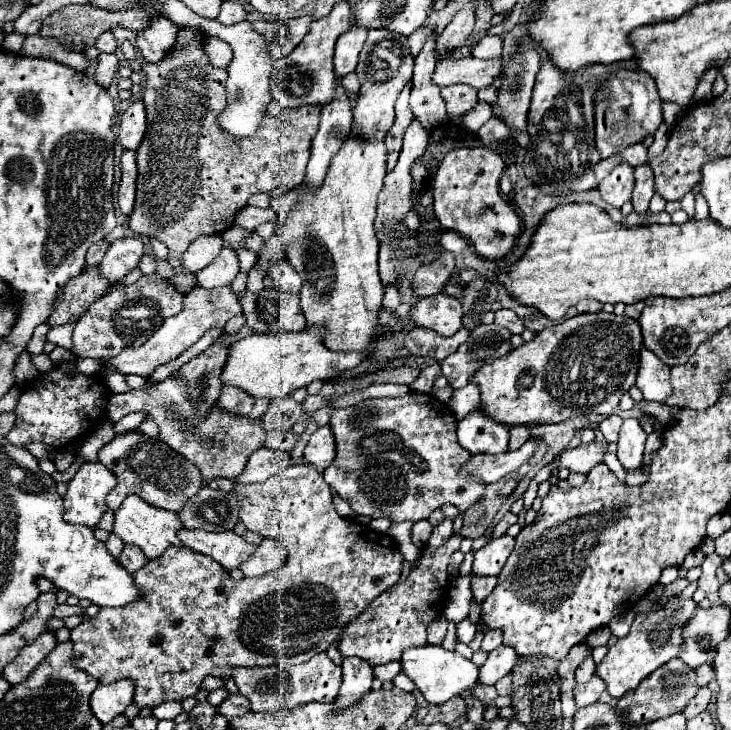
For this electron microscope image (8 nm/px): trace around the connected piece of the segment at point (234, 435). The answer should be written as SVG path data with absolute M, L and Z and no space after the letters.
M171 376L163 382L145 384L143 388L131 390L127 394L111 394L109 398L111 400L107 406L107 416L111 422L119 422L127 412L149 414L161 430L161 440L201 470L203 484L219 476L237 478L243 472L249 454L265 444L265 430L261 426L261 420L239 418L225 410L219 410L217 406L209 412L207 418L199 418L189 400L185 384Z

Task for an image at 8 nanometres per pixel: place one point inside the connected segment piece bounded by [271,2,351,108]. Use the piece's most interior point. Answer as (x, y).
(306, 76)

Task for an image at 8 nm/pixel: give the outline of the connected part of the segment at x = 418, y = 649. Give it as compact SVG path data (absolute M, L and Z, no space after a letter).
M423 644L423 646L413 646L403 650L403 658L401 658L401 672L413 680L413 684L417 686L417 690L425 696L425 700L433 706L445 704L449 698L461 694L463 690L471 690L477 684L477 672L479 668L463 658L457 652L445 650L443 646L433 646L433 644Z

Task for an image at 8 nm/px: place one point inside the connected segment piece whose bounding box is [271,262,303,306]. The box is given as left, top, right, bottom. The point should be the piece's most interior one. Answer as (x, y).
(287, 281)

